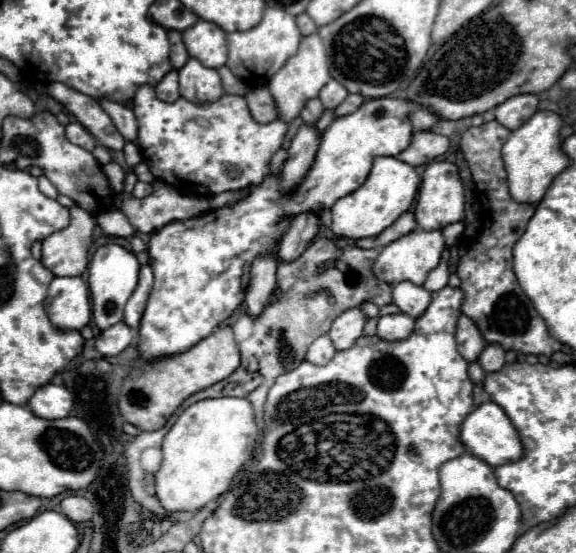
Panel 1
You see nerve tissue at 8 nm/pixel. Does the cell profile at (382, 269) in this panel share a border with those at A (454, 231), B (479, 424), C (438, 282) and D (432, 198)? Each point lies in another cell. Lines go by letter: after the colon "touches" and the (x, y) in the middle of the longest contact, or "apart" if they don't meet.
A: touches (443, 239)
B: apart
C: touches (434, 268)
D: touches (429, 229)

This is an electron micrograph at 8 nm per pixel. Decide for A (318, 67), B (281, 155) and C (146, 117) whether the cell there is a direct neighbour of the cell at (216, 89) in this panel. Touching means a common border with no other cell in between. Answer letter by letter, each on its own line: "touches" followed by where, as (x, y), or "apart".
A: apart
B: apart
C: touches (198, 102)

